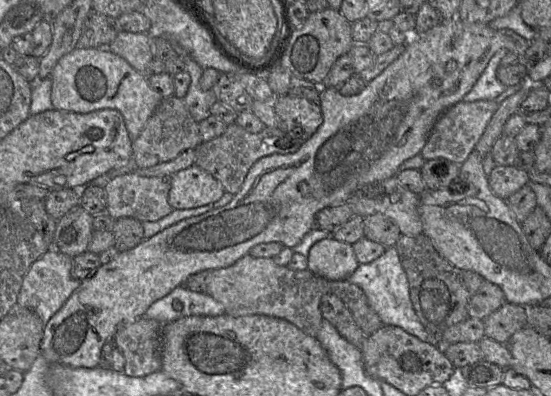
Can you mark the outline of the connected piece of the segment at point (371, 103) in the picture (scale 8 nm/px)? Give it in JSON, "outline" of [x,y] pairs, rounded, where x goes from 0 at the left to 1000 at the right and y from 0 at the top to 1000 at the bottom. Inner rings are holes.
{"outline":[[[835,45],[800,51],[800,56],[779,73],[777,78],[742,91],[731,134],[711,157],[684,194],[664,212],[661,225],[641,242],[623,242],[612,222],[583,222],[577,247],[586,311],[575,331],[555,354],[541,381],[528,389],[492,389],[470,402],[452,429],[436,480],[425,490],[419,510],[405,523],[387,528],[367,543],[334,553],[296,583],[285,588],[274,601],[261,604],[252,619],[227,636],[218,636],[203,659],[194,667],[183,667],[172,692],[147,710],[143,725],[131,740],[116,770],[85,811],[80,828],[78,856],[74,866],[74,894],[93,914],[109,917],[131,929],[172,929],[178,927],[183,884],[192,861],[205,861],[209,841],[223,823],[238,818],[260,801],[269,778],[285,758],[303,747],[319,725],[334,717],[338,705],[359,687],[370,682],[401,679],[423,669],[430,657],[452,641],[457,624],[474,614],[508,614],[514,624],[532,626],[550,604],[564,578],[574,573],[574,540],[597,520],[615,520],[630,513],[637,492],[661,467],[693,457],[719,444],[728,414],[762,389],[771,369],[775,351],[795,298],[819,268],[838,255],[840,245],[860,217],[878,174],[882,172],[891,144],[907,124],[917,121],[935,134],[938,141],[949,141],[962,106],[936,86],[926,73],[895,73],[887,61],[846,58]]]}

